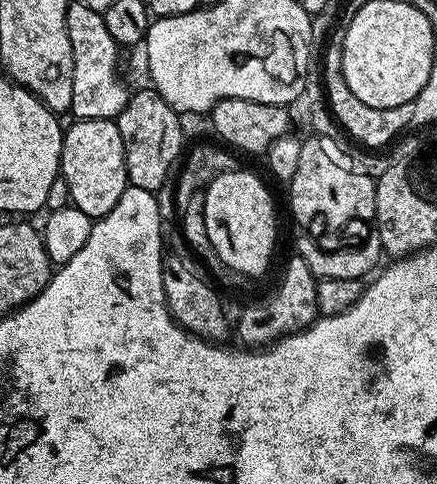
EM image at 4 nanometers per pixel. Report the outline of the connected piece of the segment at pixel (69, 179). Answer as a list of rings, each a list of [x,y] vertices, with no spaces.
[[[108,118],[75,119],[62,134],[62,167],[60,177],[67,184],[69,204],[92,219],[108,215],[120,195],[128,188],[124,139],[120,139],[117,120]]]

